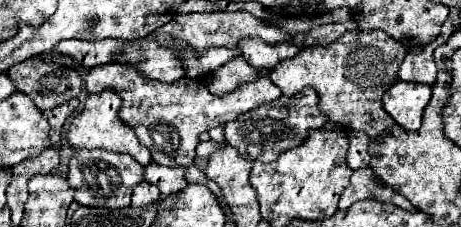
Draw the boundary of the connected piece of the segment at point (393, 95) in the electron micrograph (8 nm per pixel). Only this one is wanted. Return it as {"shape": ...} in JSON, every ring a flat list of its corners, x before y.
{"shape":[[395,83,383,95,385,111,409,131,421,127,423,111,431,99,431,85,427,83]]}

